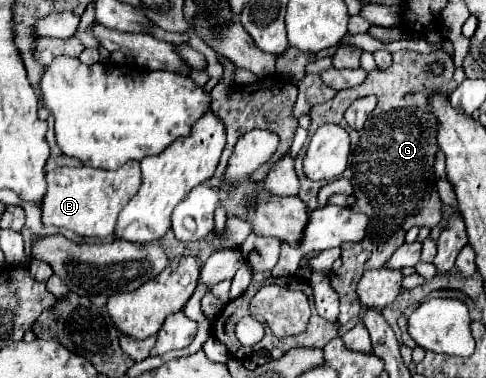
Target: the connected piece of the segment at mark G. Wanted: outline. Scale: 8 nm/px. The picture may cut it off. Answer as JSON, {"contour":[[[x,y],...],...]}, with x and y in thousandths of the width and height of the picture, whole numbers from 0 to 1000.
{"contour":[[[897,138],[893,153],[885,153],[885,164],[905,164],[914,175],[914,196],[909,201],[868,196],[868,180],[840,180],[840,185],[798,190],[798,196],[761,190],[745,222],[691,243],[683,265],[650,280],[638,296],[642,339],[634,344],[634,354],[642,360],[650,339],[675,323],[712,333],[708,291],[724,275],[724,265],[761,249],[778,259],[778,275],[765,291],[761,317],[745,344],[728,349],[724,339],[712,333],[724,392],[720,392],[716,444],[700,466],[720,476],[728,492],[733,534],[720,545],[720,556],[753,566],[761,608],[753,608],[749,635],[704,646],[704,704],[679,725],[683,762],[700,783],[700,836],[695,836],[700,857],[737,841],[745,825],[733,778],[733,751],[749,725],[749,714],[794,698],[798,683],[815,667],[815,656],[827,651],[831,619],[844,598],[893,603],[905,598],[914,577],[909,529],[901,519],[897,471],[893,471],[893,423],[897,423],[897,402],[905,397],[897,376],[901,323],[885,291],[881,265],[889,259],[889,249],[893,254],[909,249],[914,259],[922,259],[942,222],[930,206],[934,164],[922,138]]]}

